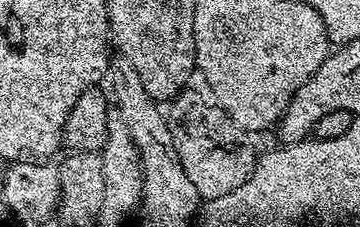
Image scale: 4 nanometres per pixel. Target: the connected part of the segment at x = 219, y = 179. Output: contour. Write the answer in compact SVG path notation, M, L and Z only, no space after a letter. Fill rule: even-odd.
M187 88L170 101L166 111L166 120L179 162L182 163L187 178L194 183L195 190L204 201L208 202L229 194L250 177L257 161L257 153L255 154L255 148L251 142L252 137L214 101L207 98L205 100L197 91Z

